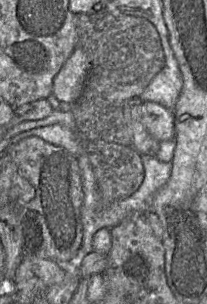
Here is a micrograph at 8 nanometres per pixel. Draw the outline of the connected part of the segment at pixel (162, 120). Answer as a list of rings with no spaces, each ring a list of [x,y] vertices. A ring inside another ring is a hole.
[[[144,101],[141,117],[147,131],[159,142],[175,138],[174,111],[156,102]]]

